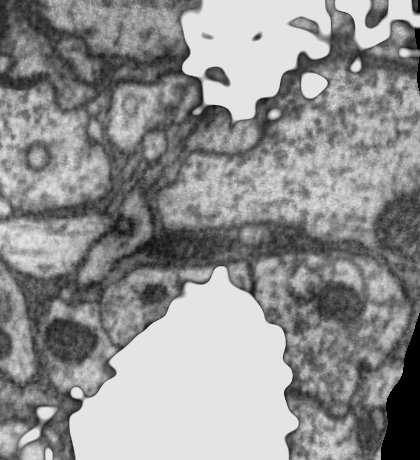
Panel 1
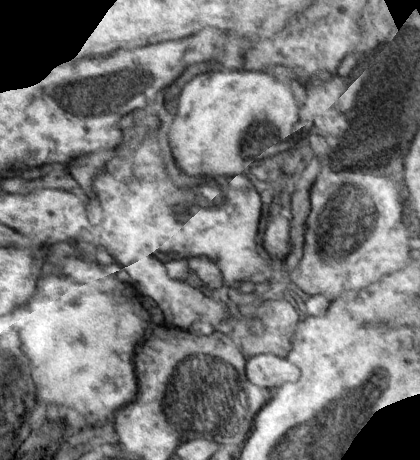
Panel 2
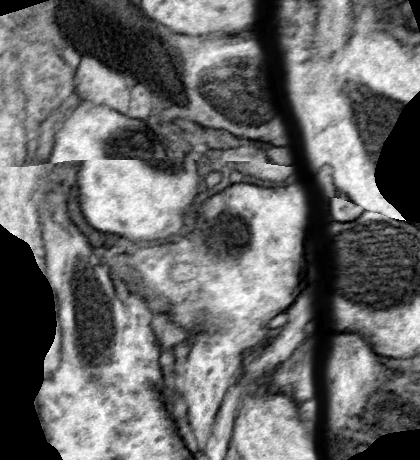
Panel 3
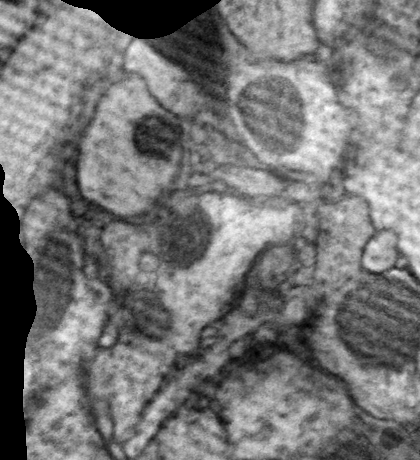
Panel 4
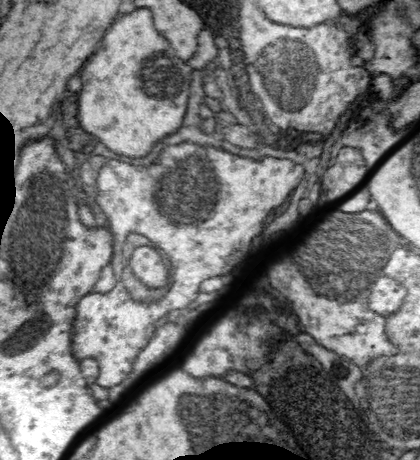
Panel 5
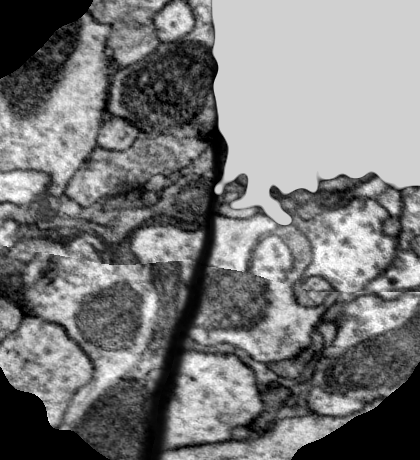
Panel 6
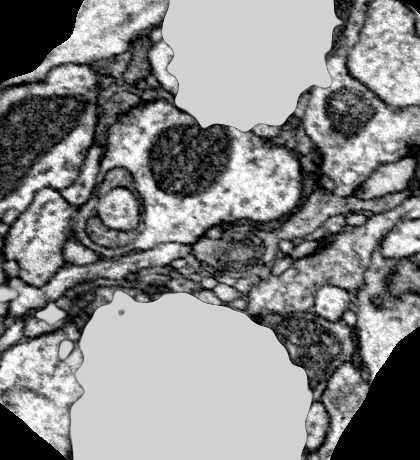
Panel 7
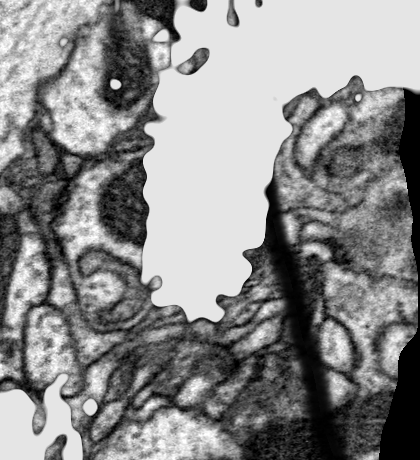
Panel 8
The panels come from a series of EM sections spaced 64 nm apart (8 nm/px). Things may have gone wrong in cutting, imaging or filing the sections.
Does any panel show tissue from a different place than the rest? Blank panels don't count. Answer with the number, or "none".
1

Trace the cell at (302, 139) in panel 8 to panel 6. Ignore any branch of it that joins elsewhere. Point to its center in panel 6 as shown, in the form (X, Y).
(16, 186)

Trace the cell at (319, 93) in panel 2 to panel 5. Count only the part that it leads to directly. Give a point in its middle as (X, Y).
(176, 22)

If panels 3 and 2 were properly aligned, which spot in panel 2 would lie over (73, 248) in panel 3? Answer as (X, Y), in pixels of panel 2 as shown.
(160, 70)

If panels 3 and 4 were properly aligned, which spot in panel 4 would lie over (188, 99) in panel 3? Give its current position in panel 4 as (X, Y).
(225, 109)

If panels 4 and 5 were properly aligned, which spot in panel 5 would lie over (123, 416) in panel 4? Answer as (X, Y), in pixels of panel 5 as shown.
(110, 362)

